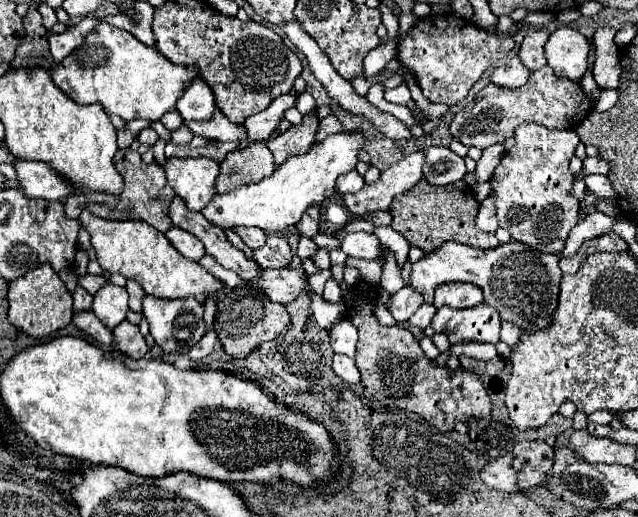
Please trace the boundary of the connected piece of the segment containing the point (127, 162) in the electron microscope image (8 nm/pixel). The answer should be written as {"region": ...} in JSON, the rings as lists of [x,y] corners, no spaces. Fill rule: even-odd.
{"region":[[[120,149],[114,157],[114,167],[118,169],[118,173],[122,173],[122,181],[124,181],[124,189],[120,195],[106,195],[106,193],[74,193],[70,197],[66,197],[64,211],[66,217],[70,219],[78,219],[78,215],[82,213],[82,209],[90,209],[94,211],[94,207],[100,207],[100,217],[106,219],[142,219],[148,221],[152,227],[156,227],[158,231],[166,231],[172,227],[172,221],[168,217],[168,207],[170,201],[174,199],[174,189],[168,185],[166,181],[166,173],[158,163],[144,163],[140,159],[140,153],[134,149]],[[94,195],[100,195],[100,199],[96,199]]]}

